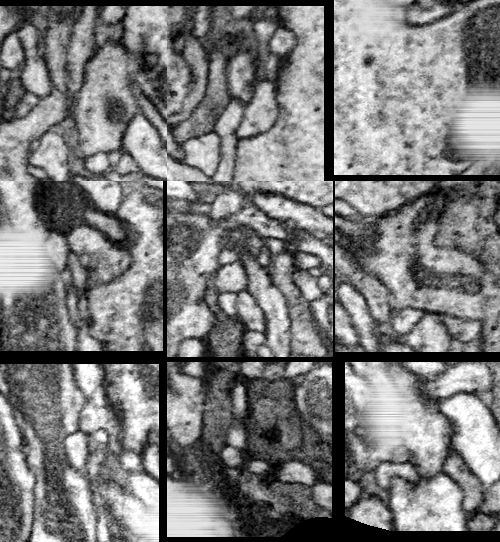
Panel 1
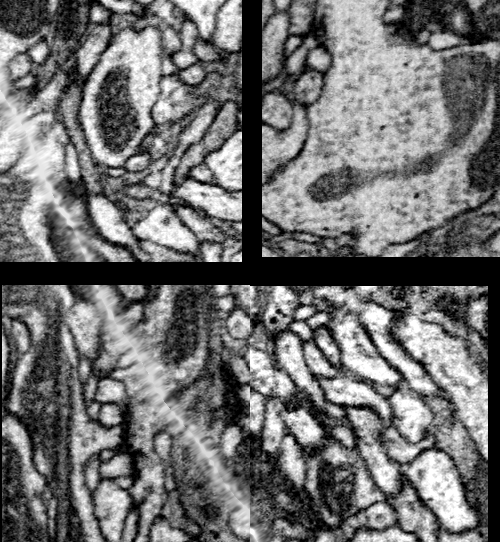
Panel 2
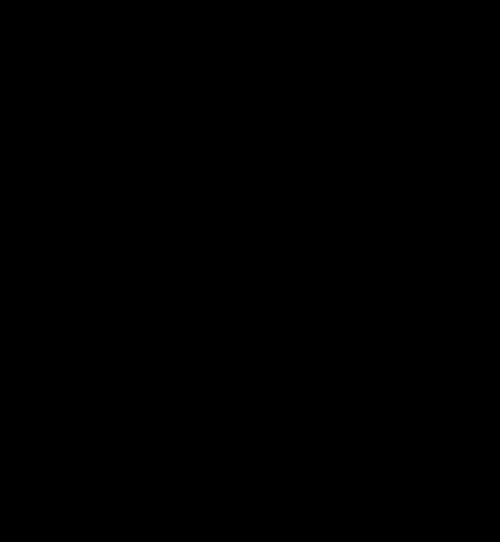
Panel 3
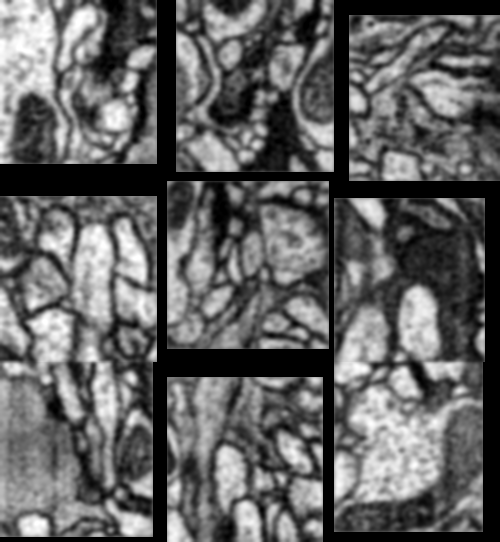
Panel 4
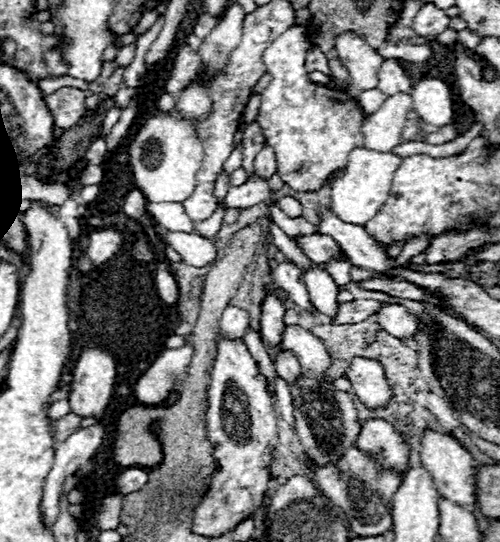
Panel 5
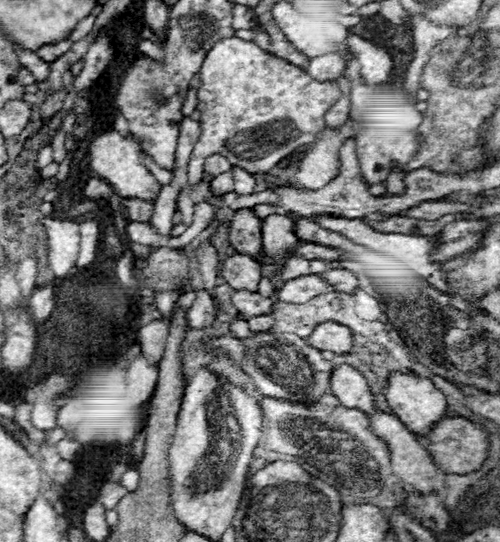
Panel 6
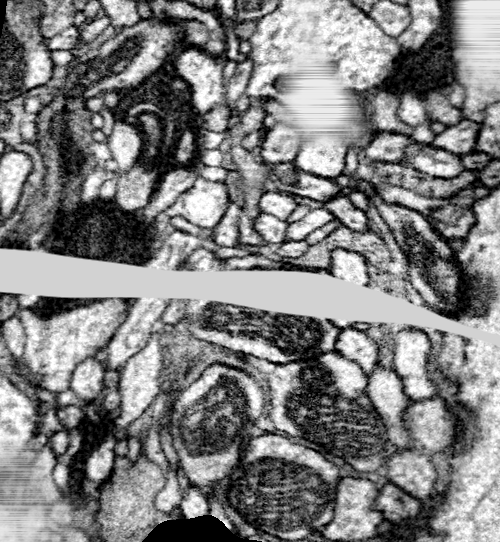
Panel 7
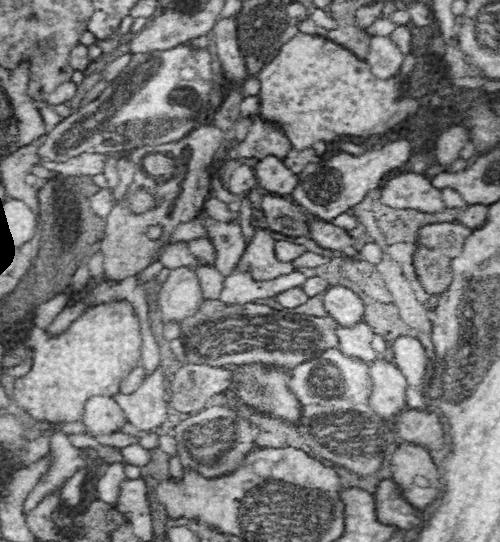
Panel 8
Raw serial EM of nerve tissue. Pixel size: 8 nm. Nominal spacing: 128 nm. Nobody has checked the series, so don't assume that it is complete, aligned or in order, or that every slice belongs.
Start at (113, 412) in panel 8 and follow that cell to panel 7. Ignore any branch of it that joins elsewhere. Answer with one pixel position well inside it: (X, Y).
(87, 379)

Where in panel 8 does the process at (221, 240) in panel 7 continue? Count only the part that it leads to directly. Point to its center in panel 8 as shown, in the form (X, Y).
(230, 245)

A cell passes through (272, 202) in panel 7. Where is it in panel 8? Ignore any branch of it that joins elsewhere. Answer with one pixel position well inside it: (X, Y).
(285, 251)

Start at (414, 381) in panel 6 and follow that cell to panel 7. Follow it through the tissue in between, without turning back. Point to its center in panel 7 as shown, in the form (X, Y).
(412, 352)

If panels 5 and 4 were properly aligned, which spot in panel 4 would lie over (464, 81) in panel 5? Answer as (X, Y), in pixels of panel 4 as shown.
(428, 362)

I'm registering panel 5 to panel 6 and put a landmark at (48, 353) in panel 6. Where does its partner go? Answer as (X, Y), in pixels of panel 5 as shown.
(73, 348)

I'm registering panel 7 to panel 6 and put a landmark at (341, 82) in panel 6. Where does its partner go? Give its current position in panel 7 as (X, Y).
(396, 30)

